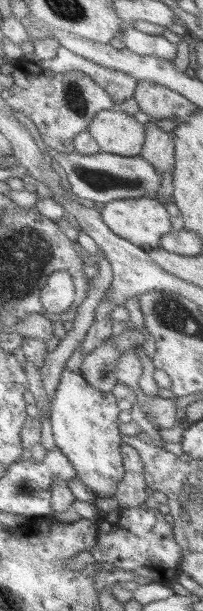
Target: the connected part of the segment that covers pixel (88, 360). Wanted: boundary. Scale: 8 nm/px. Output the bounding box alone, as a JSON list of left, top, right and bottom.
[79,337,122,393]

